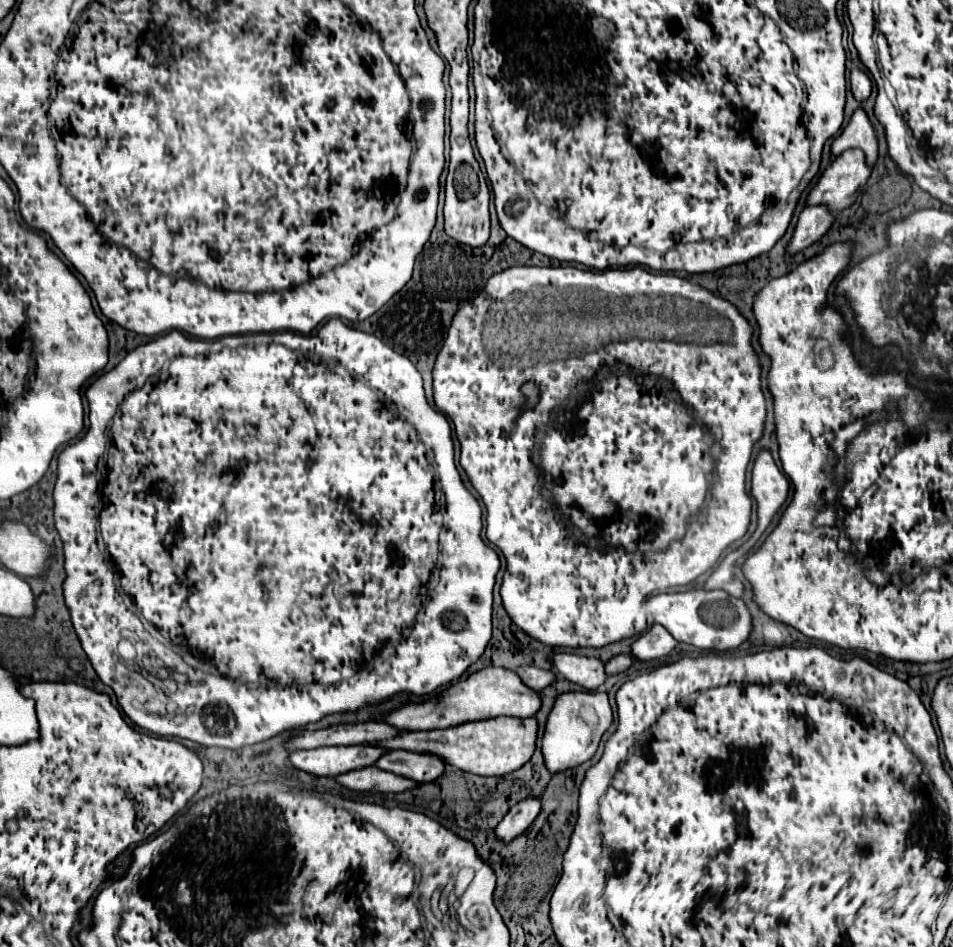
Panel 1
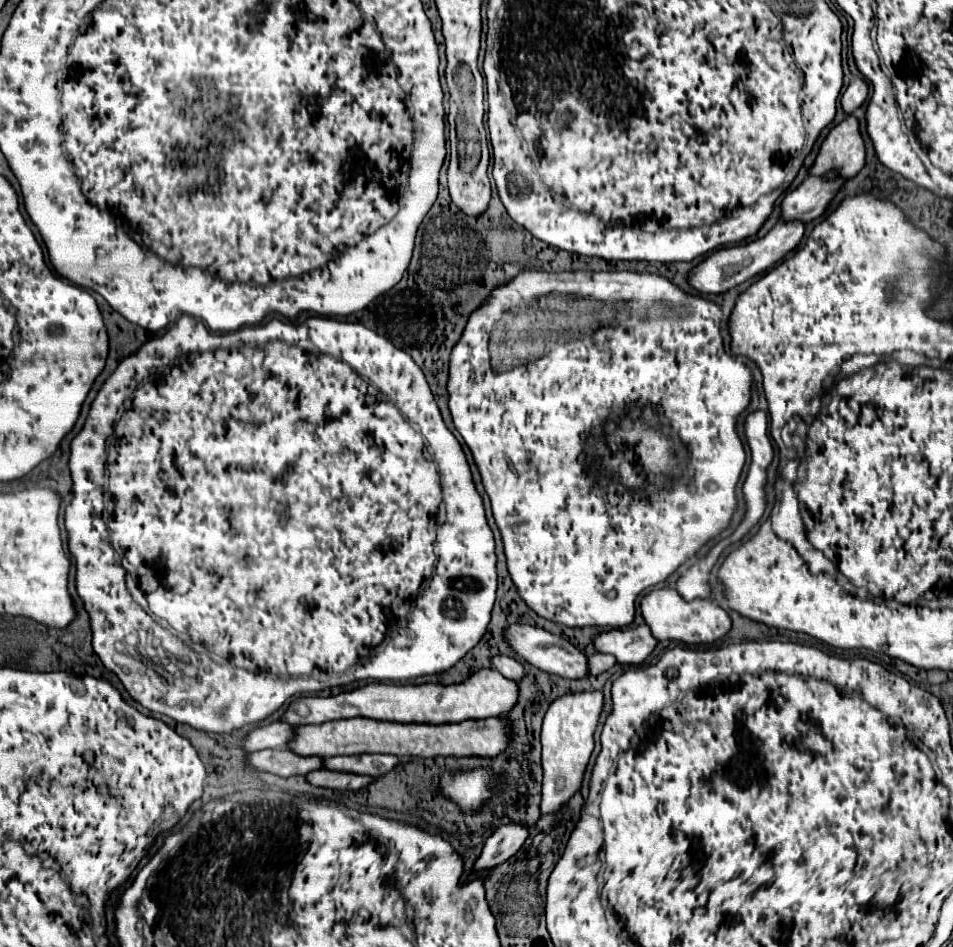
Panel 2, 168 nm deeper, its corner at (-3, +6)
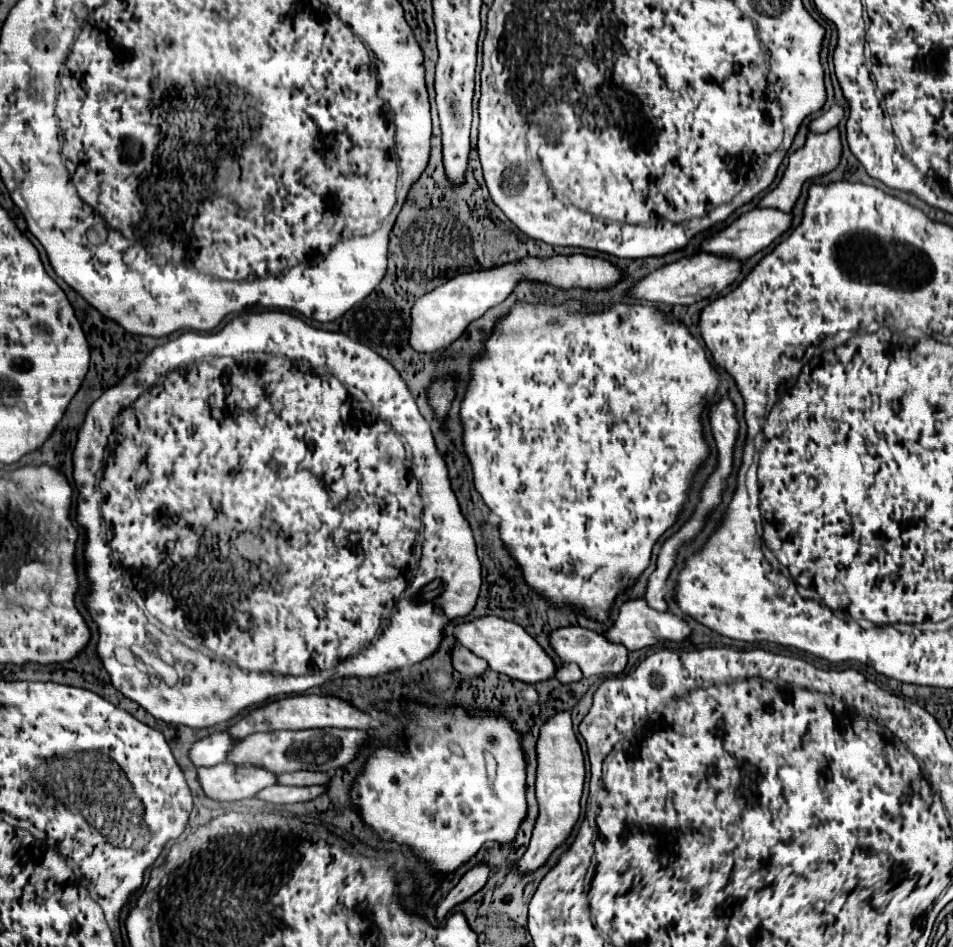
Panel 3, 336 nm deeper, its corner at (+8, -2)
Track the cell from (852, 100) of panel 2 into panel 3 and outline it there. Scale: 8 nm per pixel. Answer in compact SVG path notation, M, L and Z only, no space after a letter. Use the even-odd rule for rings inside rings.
M834 104L828 112L824 112L824 114L820 114L818 118L814 118L810 124L808 124L808 130L810 132L828 132L828 130L832 130L832 128L836 128L838 126L838 122L842 120L842 116L844 116L844 108L842 106L838 106L838 104Z

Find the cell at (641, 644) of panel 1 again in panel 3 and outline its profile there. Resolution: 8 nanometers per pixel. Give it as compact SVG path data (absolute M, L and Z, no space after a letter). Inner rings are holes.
M564 626L564 628L556 628L548 634L550 646L554 648L554 652L560 656L560 660L564 664L578 664L584 678L594 676L594 674L620 674L626 668L628 662L628 650L622 644L612 644L608 640L604 640L602 634L586 630L582 626Z

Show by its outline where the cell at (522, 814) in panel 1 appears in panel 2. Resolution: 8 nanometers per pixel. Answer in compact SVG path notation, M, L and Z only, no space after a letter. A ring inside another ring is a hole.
M507 822L499 826L485 842L485 848L475 862L475 868L493 868L509 860L527 840L529 826L523 822Z

